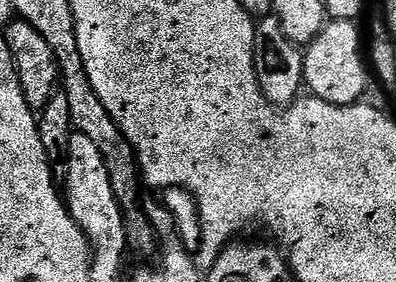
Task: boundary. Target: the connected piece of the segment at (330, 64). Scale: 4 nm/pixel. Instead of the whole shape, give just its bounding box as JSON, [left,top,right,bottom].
[303,19,369,107]

